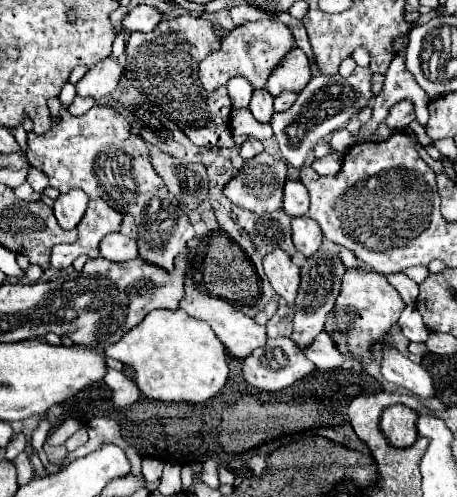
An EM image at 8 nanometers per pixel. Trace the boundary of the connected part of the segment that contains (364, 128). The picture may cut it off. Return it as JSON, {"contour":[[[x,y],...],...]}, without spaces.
{"contour":[[[396,56],[386,72],[386,82],[382,92],[374,98],[372,104],[372,118],[360,126],[360,130],[354,134],[356,142],[366,142],[372,140],[376,128],[380,126],[380,122],[386,118],[388,110],[400,102],[400,100],[410,100],[416,108],[416,120],[426,126],[428,122],[428,96],[426,92],[414,82],[412,74],[408,74],[406,66],[404,66],[404,58]]]}

